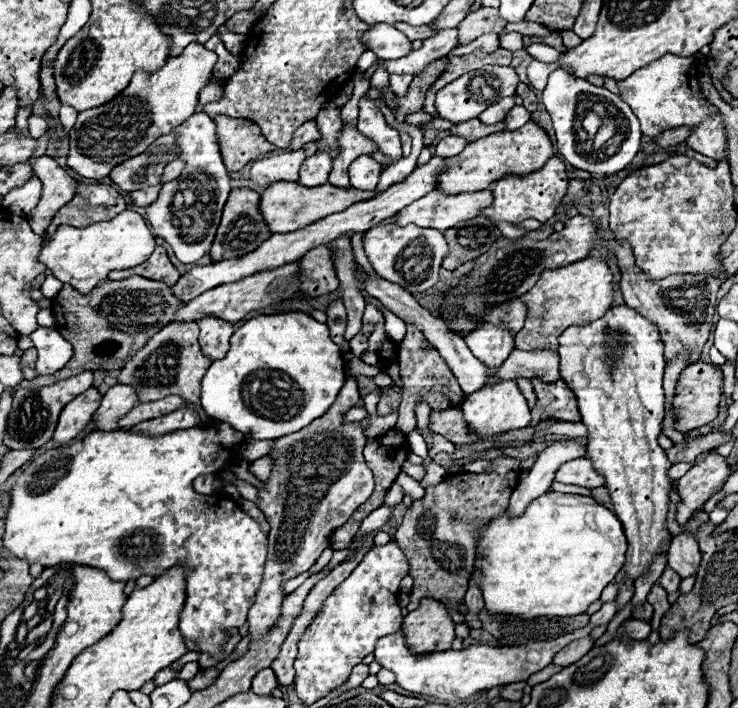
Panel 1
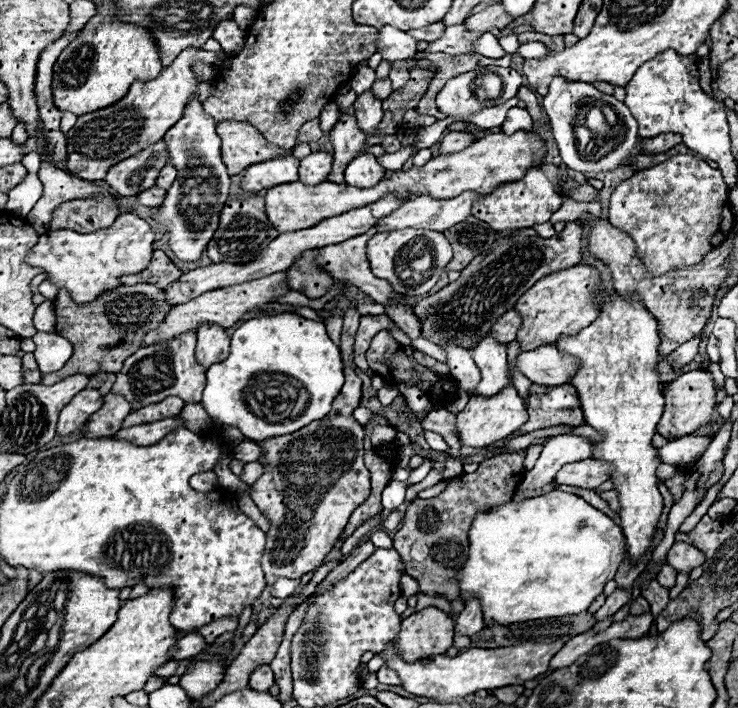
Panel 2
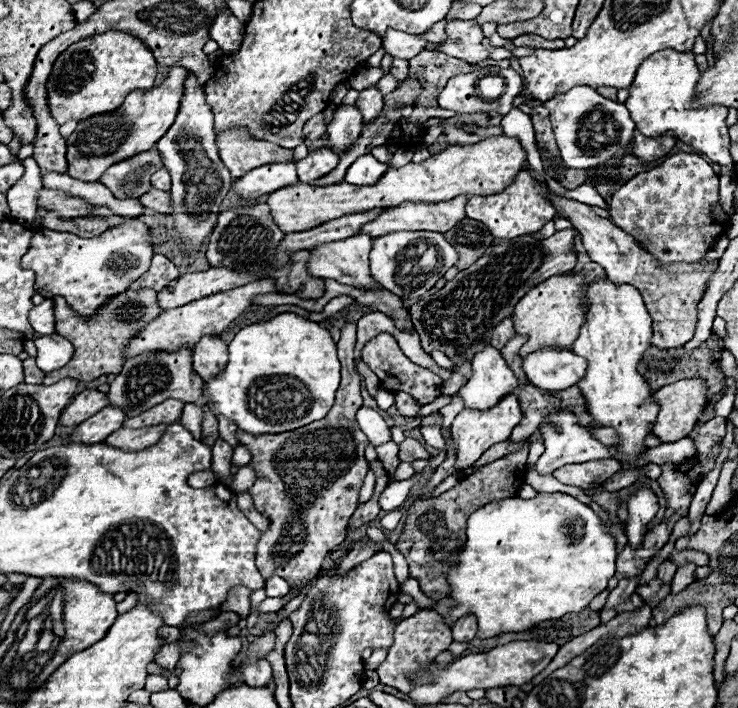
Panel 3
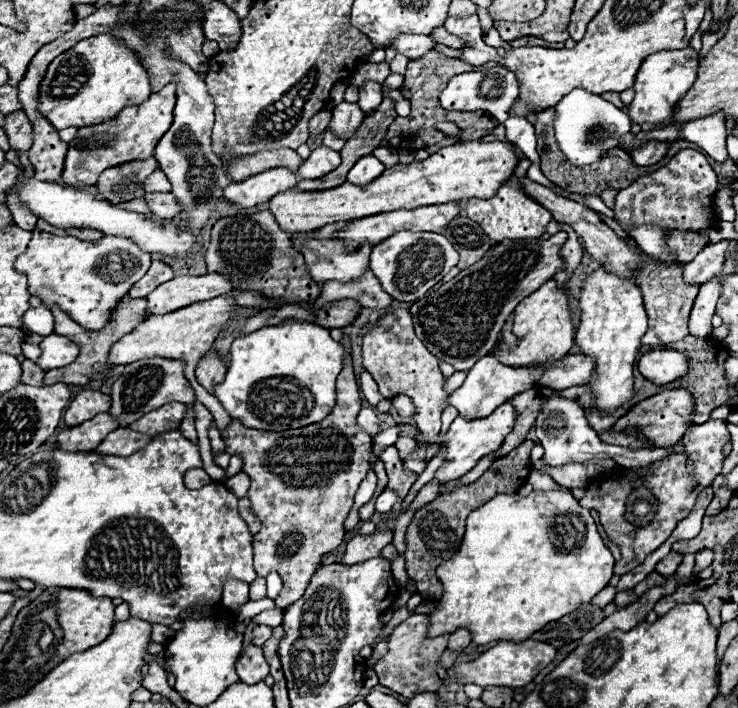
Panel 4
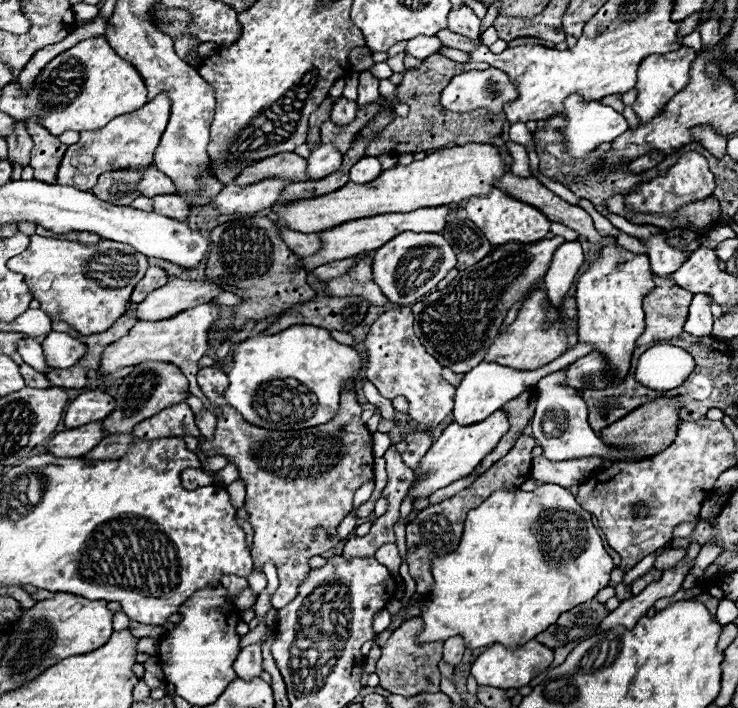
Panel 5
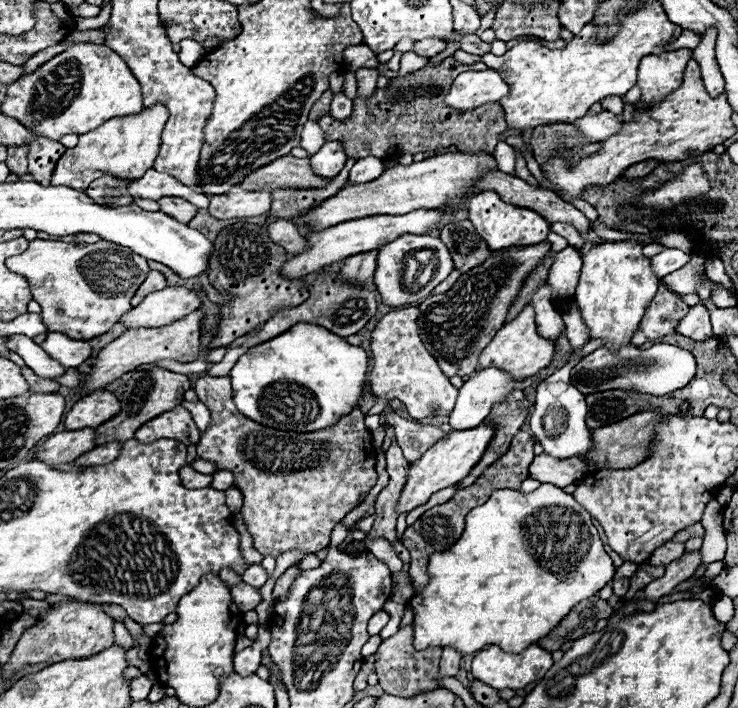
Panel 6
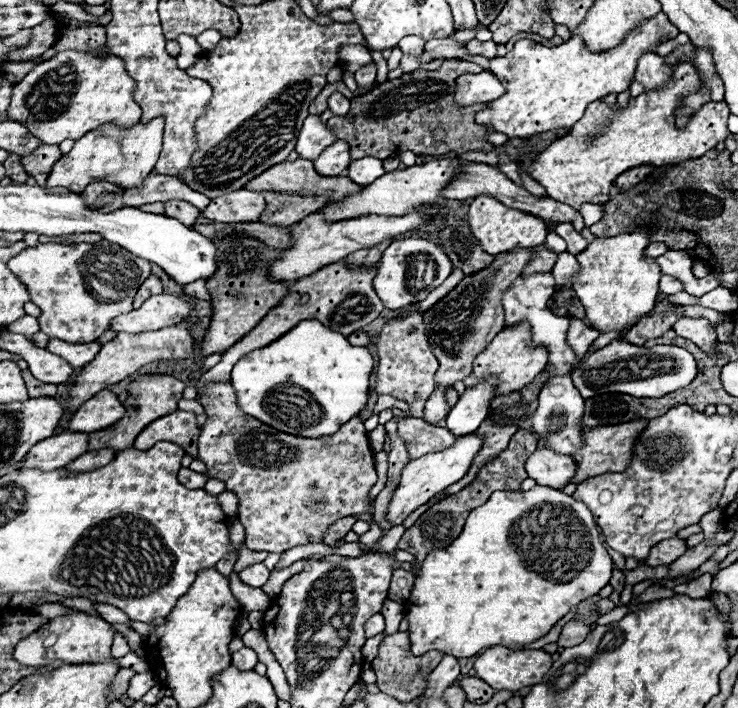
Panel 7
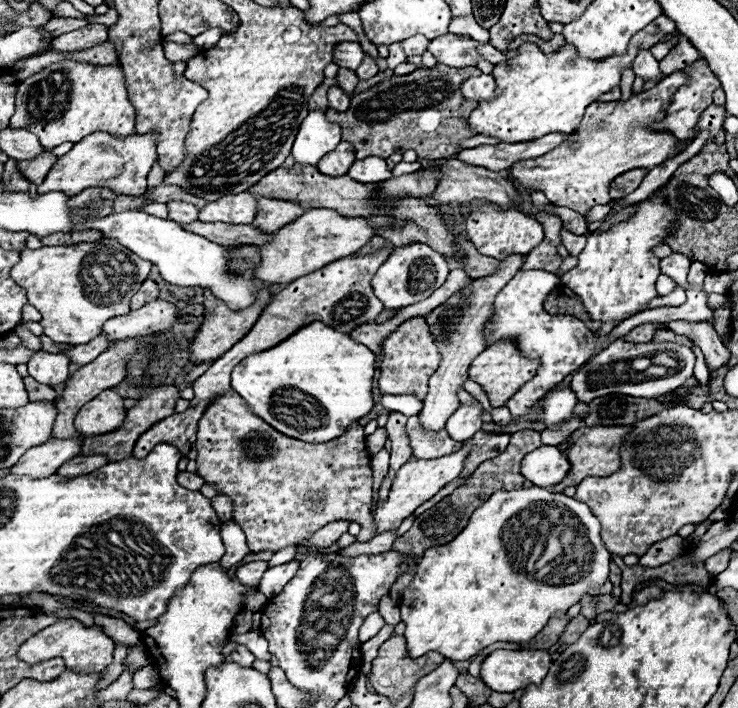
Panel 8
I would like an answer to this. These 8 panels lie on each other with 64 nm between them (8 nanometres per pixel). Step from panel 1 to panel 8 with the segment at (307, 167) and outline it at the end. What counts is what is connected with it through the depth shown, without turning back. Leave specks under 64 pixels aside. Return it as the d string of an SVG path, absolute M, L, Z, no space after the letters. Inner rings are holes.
M340 142L340 146L336 146L336 150L328 154L324 162L318 164L318 170L322 174L332 174L332 176L348 174L348 168L354 164L354 160L356 160L354 148L348 142Z

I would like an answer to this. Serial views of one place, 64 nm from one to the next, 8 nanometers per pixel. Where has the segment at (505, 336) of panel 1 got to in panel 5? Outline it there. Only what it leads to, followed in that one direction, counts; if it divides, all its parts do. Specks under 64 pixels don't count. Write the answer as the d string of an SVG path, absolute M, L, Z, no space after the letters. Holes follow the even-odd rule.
M578 342L574 348L570 348L568 352L564 352L560 358L556 358L554 362L550 362L548 366L544 368L538 368L538 370L532 370L532 372L518 372L518 370L512 370L512 368L506 368L506 366L500 366L496 362L480 362L474 370L470 370L460 386L456 388L456 398L454 398L454 422L460 424L460 426L468 426L468 424L474 424L474 422L482 422L484 418L488 418L488 414L496 412L504 402L516 398L518 394L530 390L536 386L536 382L544 376L548 376L550 372L556 372L560 368L566 368L568 364L576 362L578 358L586 356L592 352L594 346L590 344L582 344Z

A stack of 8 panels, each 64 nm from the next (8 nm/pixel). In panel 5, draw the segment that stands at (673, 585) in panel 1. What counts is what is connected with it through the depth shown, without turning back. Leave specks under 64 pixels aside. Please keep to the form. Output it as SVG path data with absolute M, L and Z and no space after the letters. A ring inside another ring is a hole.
M668 546L668 548L656 558L654 568L658 568L658 570L668 570L668 566L674 566L674 564L680 562L684 556L686 556L686 550L684 550L684 548L672 548L672 546Z

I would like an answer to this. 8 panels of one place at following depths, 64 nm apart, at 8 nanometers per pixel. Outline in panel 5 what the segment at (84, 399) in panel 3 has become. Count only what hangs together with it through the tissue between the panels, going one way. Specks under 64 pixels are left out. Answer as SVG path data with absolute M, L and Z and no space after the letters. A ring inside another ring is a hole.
M90 390L80 394L66 410L64 424L66 428L76 428L84 426L88 422L98 422L110 416L116 410L116 402L108 392L100 390Z

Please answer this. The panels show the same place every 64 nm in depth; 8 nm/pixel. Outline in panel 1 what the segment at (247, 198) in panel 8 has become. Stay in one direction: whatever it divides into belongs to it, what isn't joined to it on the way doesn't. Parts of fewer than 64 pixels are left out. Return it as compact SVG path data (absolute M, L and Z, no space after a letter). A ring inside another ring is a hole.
M292 150L280 156L270 156L264 160L256 160L250 168L252 186L270 186L274 182L292 182L298 180L298 170L304 162L304 150Z

